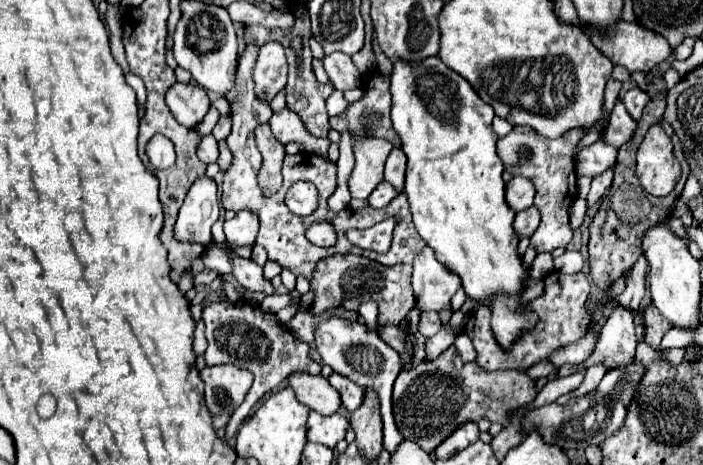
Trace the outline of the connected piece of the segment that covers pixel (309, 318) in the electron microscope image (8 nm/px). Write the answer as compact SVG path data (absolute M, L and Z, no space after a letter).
M298 310L296 316L286 322L286 328L292 332L292 336L296 336L296 340L314 344L314 328L318 322L322 322L326 318L328 318L328 314L312 316L308 310Z

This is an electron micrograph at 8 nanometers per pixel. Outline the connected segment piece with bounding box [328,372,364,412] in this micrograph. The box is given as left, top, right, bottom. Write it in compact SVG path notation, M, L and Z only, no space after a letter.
M332 372L328 380L340 392L342 404L344 404L344 408L348 412L354 412L356 408L360 408L360 402L364 400L364 388L356 386L352 380L348 380L348 378L344 378L344 376L336 374L336 372Z

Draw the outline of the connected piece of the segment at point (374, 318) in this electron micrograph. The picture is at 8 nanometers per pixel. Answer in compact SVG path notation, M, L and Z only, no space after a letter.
M364 302L364 304L360 304L358 312L364 318L364 324L368 328L372 328L372 330L378 332L378 306L376 306L376 302Z

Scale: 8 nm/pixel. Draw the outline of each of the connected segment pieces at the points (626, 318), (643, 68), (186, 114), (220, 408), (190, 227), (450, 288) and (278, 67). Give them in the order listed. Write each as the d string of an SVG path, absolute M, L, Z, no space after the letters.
M614 306L610 318L602 326L596 352L586 362L586 366L592 364L604 364L606 368L618 368L634 358L636 350L636 332L634 332L634 312L624 306Z
M620 20L620 22L612 28L608 40L604 40L600 34L596 34L596 32L592 30L592 32L590 32L590 40L592 40L592 44L596 44L596 48L600 48L600 52L604 52L614 64L624 66L630 74L632 74L632 72L648 74L654 66L658 66L662 60L666 60L666 58L672 54L672 48L670 48L668 40L664 40L664 36L660 36L658 32L648 32L648 28L640 28L638 22Z
M176 82L172 90L166 92L166 104L172 116L188 128L194 128L210 108L206 90L198 84L180 84Z
M220 364L200 370L200 378L206 386L204 396L214 420L214 428L224 428L232 412L248 394L252 386L252 374L234 364Z
M200 178L192 184L174 224L174 240L208 246L212 242L210 228L218 220L216 182Z
M424 246L414 260L412 286L420 310L450 310L450 298L460 288L460 276L454 276L452 270L436 260L432 248Z
M266 42L260 48L258 62L254 68L258 98L270 102L284 88L286 76L288 76L288 60L284 54L284 46L280 42Z

